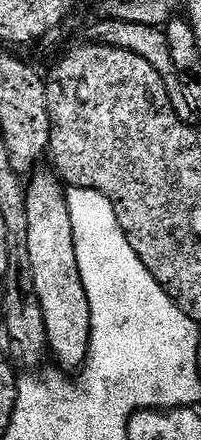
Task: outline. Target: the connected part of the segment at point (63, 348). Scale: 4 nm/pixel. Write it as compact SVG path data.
M50 169L42 170L32 173L26 183L29 208L29 264L33 267L37 300L41 300L41 312L45 312L45 332L50 353L53 358L55 354L56 360L60 362L58 365L64 371L75 372L87 361L87 353L91 347L89 296L85 292L85 284L81 280L77 264L73 220L67 199L68 187L61 181L58 173Z

